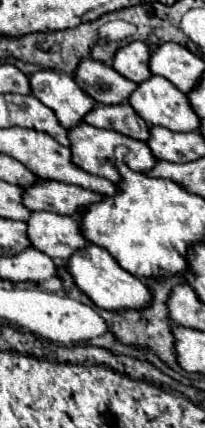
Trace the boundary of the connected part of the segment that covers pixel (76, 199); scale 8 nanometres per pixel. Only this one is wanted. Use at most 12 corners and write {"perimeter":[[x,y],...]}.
{"perimeter":[[52,179],[22,189],[24,207],[76,215],[94,191]]}

